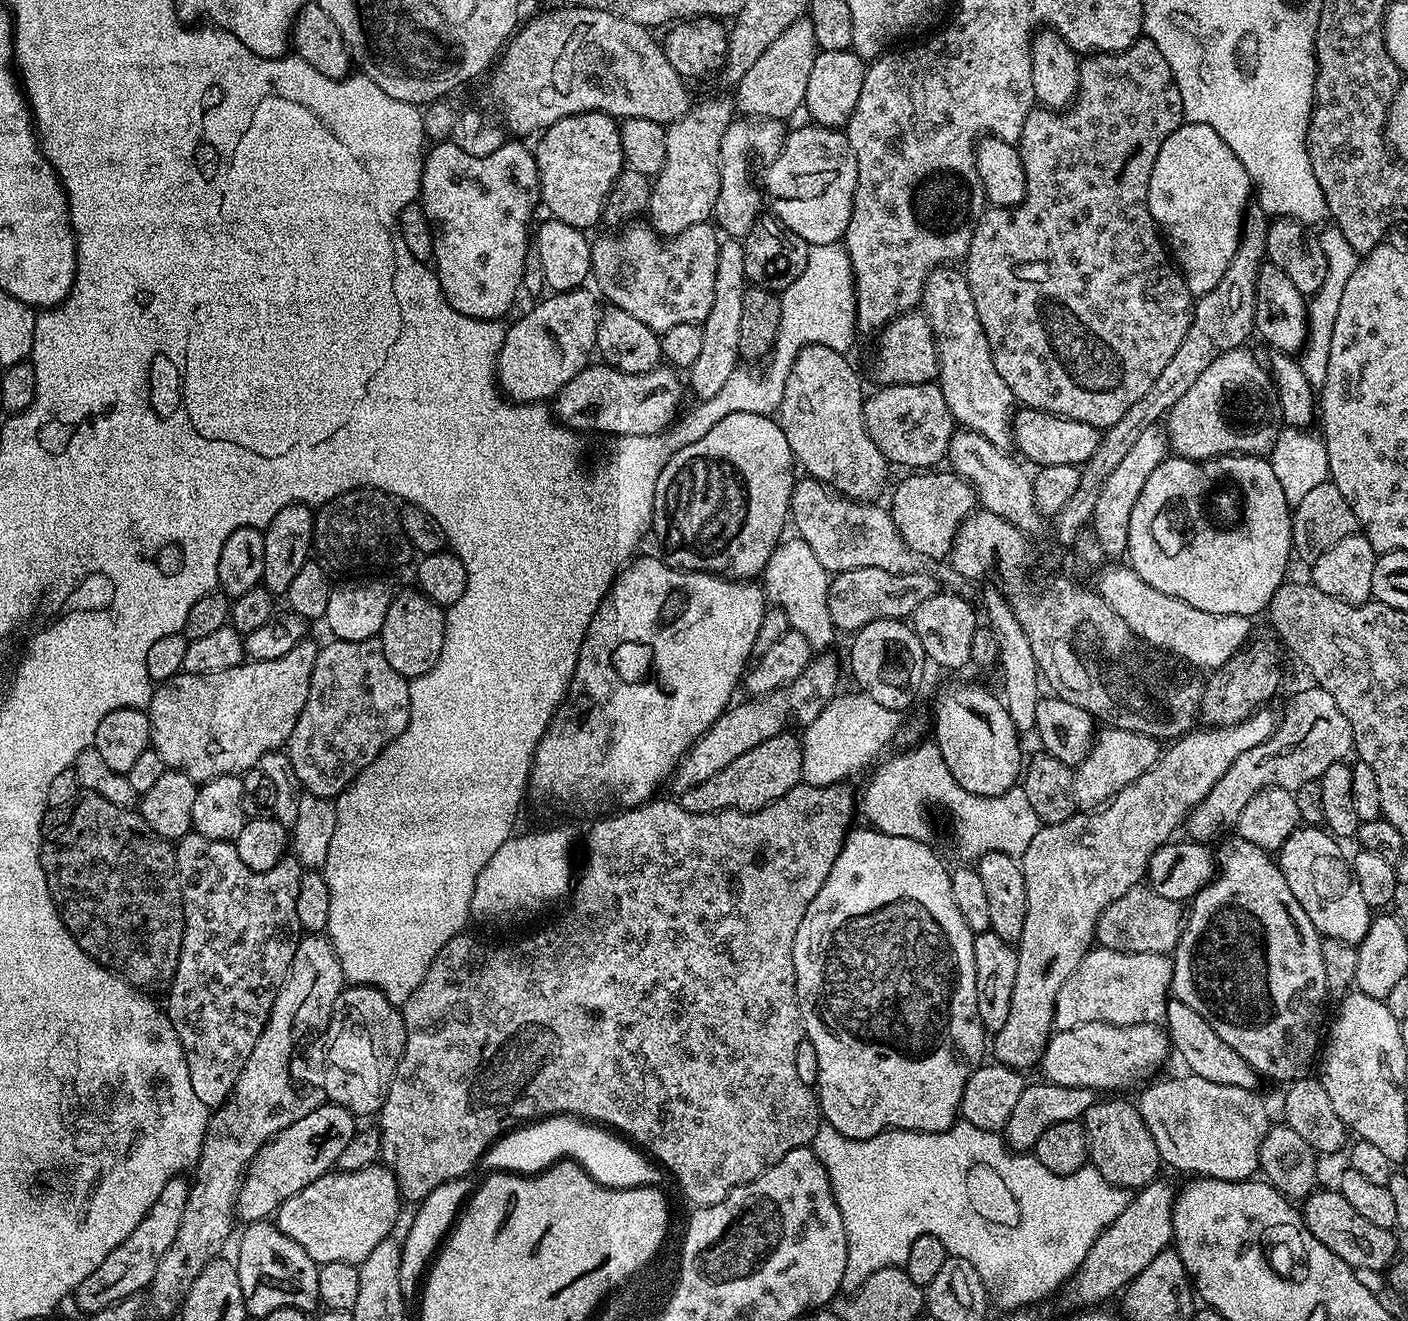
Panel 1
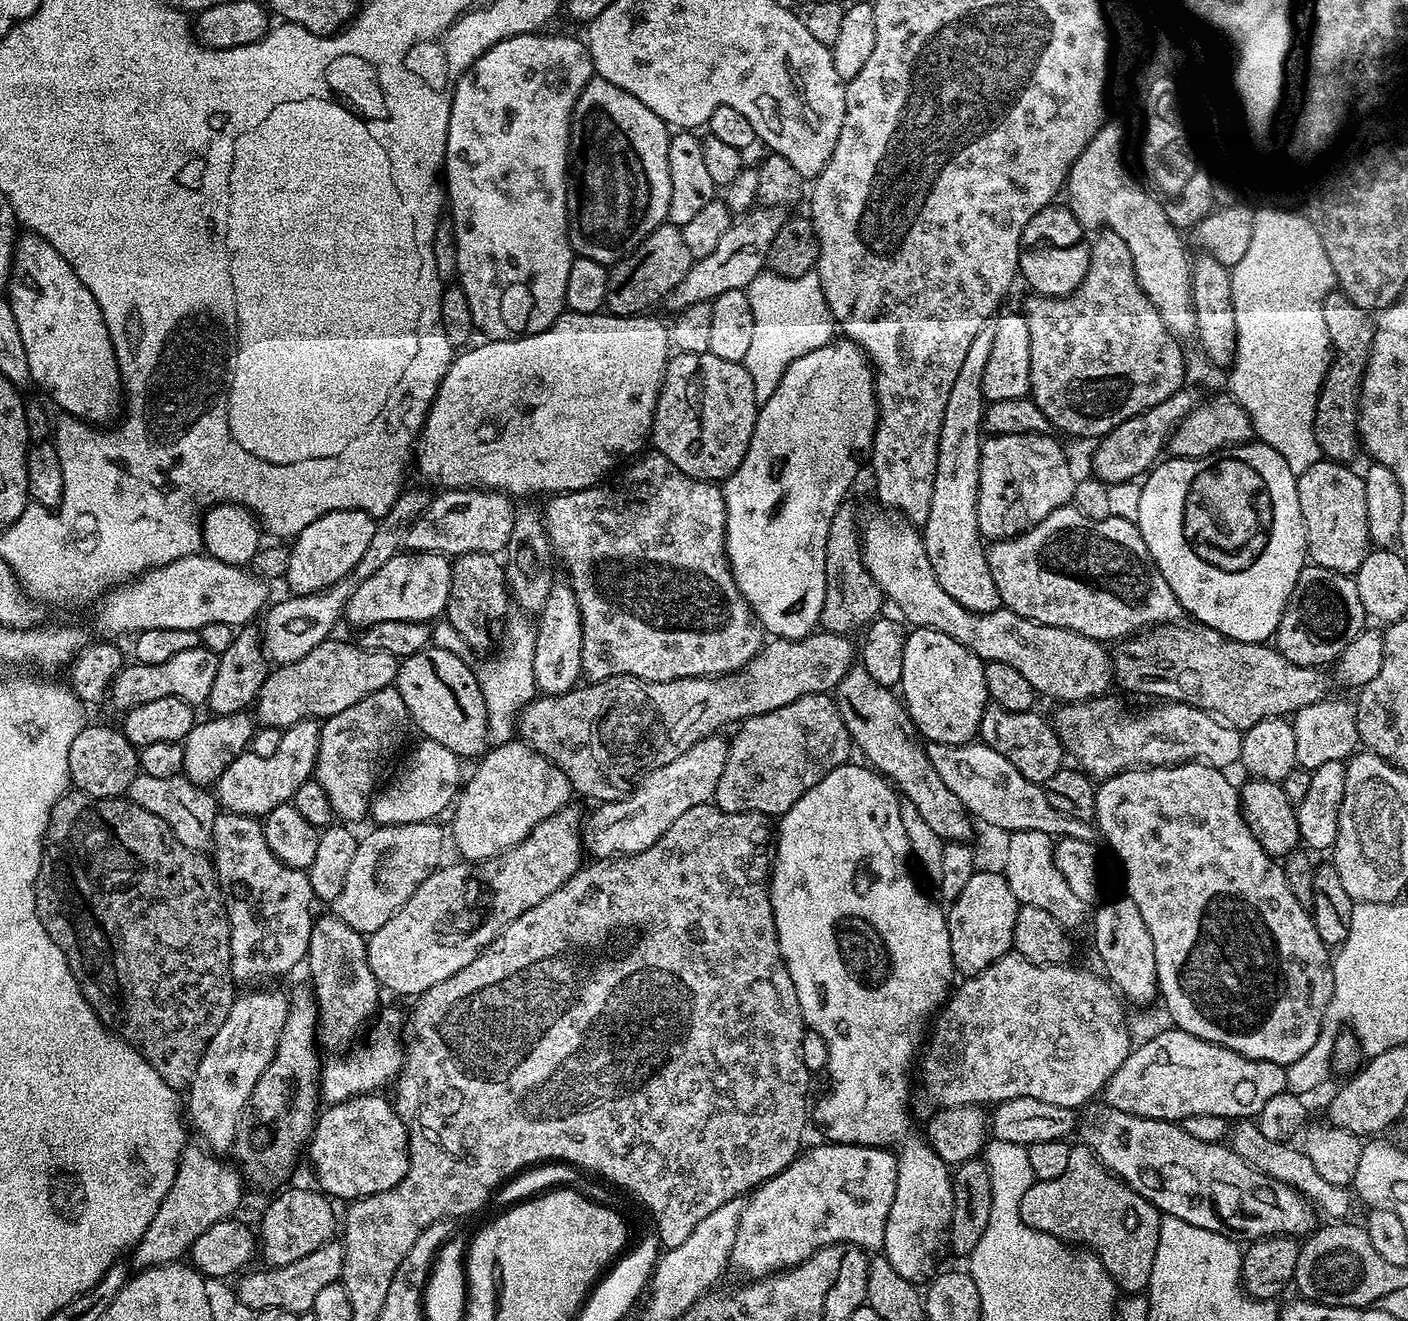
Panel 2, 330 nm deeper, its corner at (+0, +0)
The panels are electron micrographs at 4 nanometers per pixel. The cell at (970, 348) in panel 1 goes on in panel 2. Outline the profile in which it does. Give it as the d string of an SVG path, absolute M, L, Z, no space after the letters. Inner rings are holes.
M1048 434L989 435L980 446L980 481L978 482L978 526L985 541L1012 540L1029 532L1048 514L1065 507L1071 501L1077 477L1060 449L1060 444Z

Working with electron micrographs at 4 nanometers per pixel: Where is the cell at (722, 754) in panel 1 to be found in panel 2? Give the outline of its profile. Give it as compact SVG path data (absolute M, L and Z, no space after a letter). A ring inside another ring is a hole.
M565 806L534 826L517 848L479 865L480 876L489 893L480 896L485 912L477 924L476 896L468 889L468 879L472 876L468 868L471 867L464 862L445 863L431 872L426 882L414 890L410 902L406 902L382 930L367 937L370 970L374 970L374 978L381 989L388 991L389 988L400 996L418 998L430 990L430 986L438 986L438 982L446 982L450 974L458 974L462 966L470 966L494 938L501 936L507 924L562 887L579 870L586 856L582 812L580 816L579 810L572 807Z

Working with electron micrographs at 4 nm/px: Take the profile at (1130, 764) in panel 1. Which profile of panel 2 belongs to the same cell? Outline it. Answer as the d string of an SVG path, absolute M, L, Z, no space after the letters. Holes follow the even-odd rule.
M1105 694L1095 700L1085 700L1079 704L1061 703L1056 712L1054 727L1060 736L1060 743L1070 753L1077 765L1089 777L1103 782L1119 772L1126 772L1130 768L1143 768L1145 766L1167 766L1170 764L1209 764L1211 768L1228 770L1231 764L1240 764L1242 754L1243 735L1241 729L1225 724L1219 716L1210 712L1203 712L1201 708L1195 708L1189 704L1175 702L1160 702L1157 708L1149 710L1145 716L1139 716L1136 712L1127 712L1120 708L1118 701L1112 694Z

